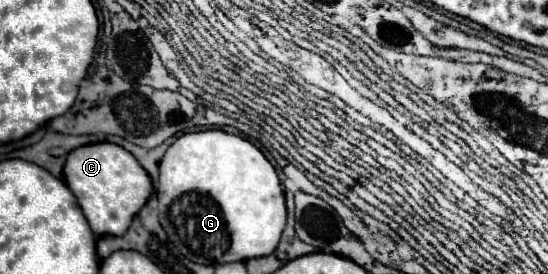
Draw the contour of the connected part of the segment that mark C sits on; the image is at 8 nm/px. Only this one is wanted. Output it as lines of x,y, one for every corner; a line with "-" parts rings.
110,142
88,144
72,150
64,164
64,180
78,198
78,204
96,236
124,234
132,218
152,194
152,182
148,172
128,150

